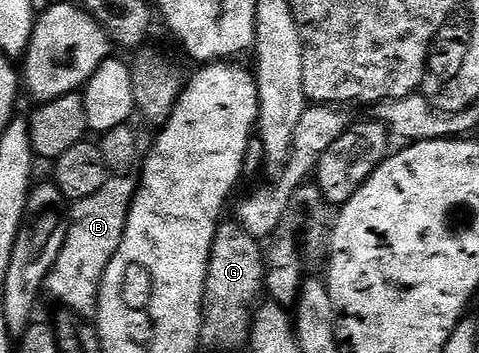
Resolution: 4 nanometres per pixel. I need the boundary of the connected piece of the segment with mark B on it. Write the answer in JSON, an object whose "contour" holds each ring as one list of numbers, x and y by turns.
{"contour":[[119,173,110,176,105,185,87,199,72,204,69,213,69,231,64,247,46,282,46,290,70,312,84,319,93,319,99,307,99,291,103,275,113,255,117,253,128,213,138,189,138,176,133,173]]}

